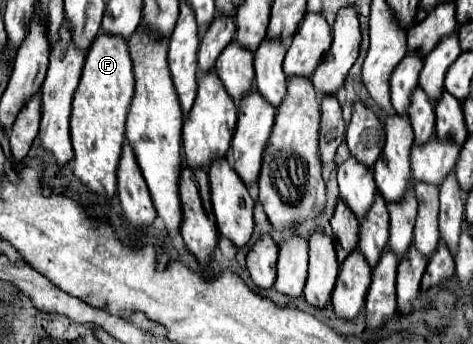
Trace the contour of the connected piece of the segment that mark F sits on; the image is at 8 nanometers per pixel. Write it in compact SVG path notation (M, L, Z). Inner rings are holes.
M99 31L87 51L83 75L73 97L71 141L75 151L75 175L91 191L113 197L117 191L117 163L125 141L125 117L133 99L133 63L123 37Z

